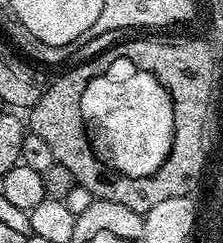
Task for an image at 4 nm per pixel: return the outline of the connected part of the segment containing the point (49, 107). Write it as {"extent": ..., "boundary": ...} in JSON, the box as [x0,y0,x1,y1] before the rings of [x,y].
{"extent":[30,66,162,216],"boundary":[[[81,66],[80,74],[76,74],[71,68],[65,69],[64,75],[52,87],[49,85],[43,91],[38,102],[30,109],[30,116],[32,116],[32,122],[30,118],[31,133],[37,134],[46,142],[47,147],[53,152],[55,161],[62,164],[62,168],[70,168],[76,185],[86,188],[92,194],[93,199],[122,204],[143,216],[147,214],[150,208],[154,208],[154,204],[162,204],[160,198],[128,198],[127,180],[118,177],[113,177],[111,180],[102,180],[102,175],[98,172],[98,163],[92,162],[92,153],[90,152],[90,144],[86,144],[86,135],[80,134],[80,118],[76,118],[76,90],[80,90],[80,82],[84,82],[84,74],[88,74],[88,70],[83,70]]]}

